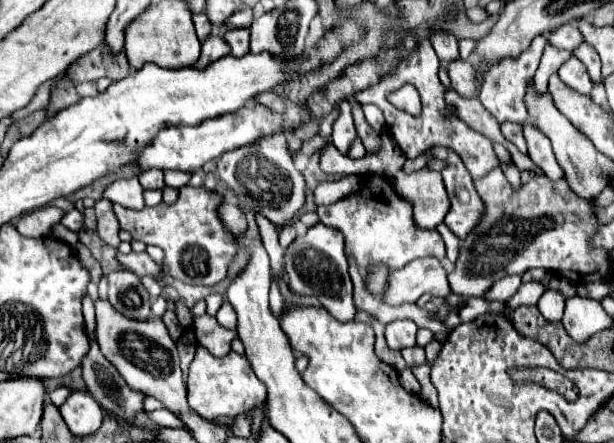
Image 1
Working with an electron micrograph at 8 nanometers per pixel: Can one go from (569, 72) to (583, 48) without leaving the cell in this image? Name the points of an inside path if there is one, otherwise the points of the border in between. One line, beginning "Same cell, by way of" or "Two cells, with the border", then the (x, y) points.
Two cells, with the border (572, 55), (576, 56), (587, 67), (589, 76), (591, 77), (591, 80), (593, 81), (594, 85)

